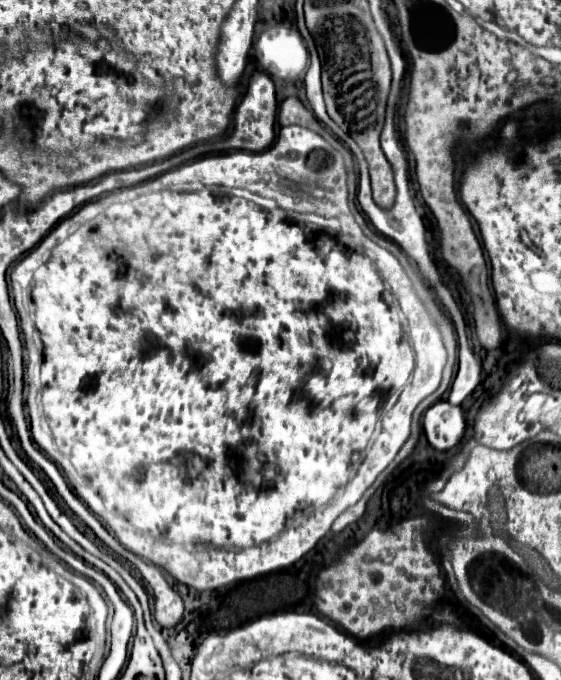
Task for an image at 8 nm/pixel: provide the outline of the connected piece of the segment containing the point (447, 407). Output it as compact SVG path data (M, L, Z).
M446 400L436 402L424 414L424 432L428 442L436 450L454 448L460 442L464 428L466 428L466 420L462 408Z

